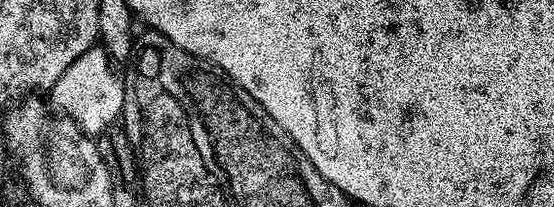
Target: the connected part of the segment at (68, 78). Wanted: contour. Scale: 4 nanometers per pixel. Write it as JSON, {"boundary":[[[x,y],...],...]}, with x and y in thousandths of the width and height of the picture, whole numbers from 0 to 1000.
{"boundary":[[[170,213],[162,242],[150,251],[150,271],[143,271],[143,290],[135,290],[135,309],[128,309],[128,329],[121,329],[121,348],[114,348],[114,367],[106,367],[106,386],[99,386],[94,435],[85,454],[87,507],[94,527],[97,512],[105,556],[128,575],[150,647],[184,647],[195,609],[206,604],[218,570],[218,527],[226,498],[226,406],[220,362],[211,362],[209,333],[213,338],[213,324],[186,217]]]}

